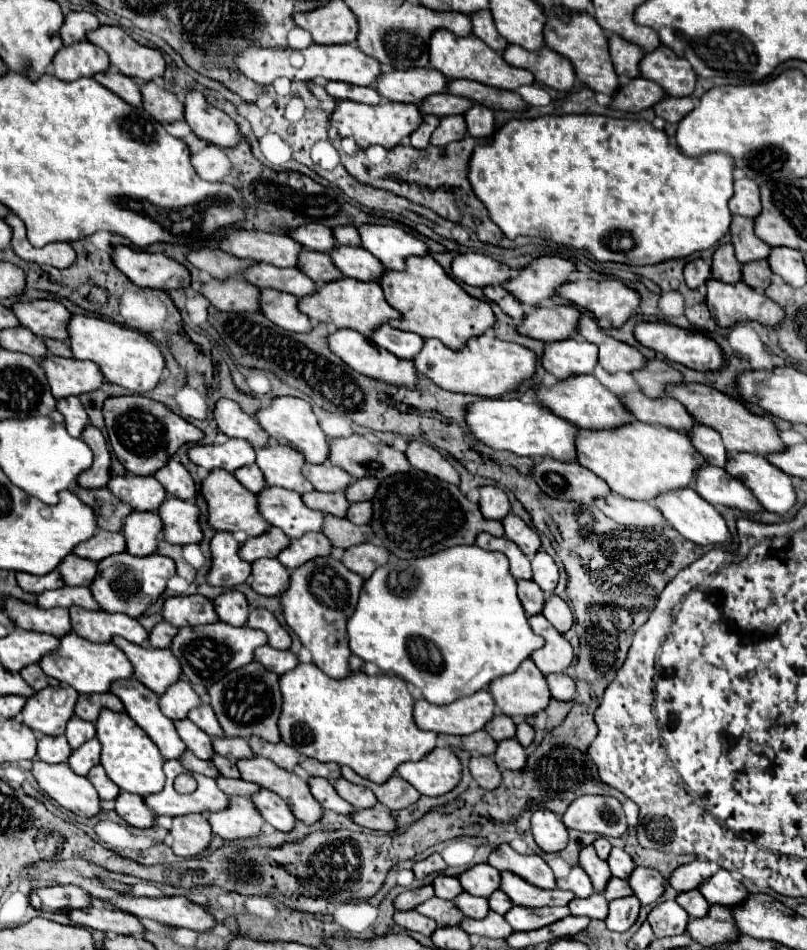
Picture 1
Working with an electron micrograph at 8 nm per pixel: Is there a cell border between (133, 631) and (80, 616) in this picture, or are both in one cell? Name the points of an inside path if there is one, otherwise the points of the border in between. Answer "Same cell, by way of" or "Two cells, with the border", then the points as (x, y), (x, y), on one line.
Same cell, by way of (133, 632)

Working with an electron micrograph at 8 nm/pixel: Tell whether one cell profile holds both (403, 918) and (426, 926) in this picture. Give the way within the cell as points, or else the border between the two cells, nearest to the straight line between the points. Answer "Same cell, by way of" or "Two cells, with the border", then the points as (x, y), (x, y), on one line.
Same cell, by way of (414, 916)

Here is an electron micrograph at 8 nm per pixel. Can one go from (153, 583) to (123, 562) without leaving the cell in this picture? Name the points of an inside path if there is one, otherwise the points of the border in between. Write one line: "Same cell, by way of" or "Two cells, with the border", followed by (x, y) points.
Same cell, by way of (147, 565)

